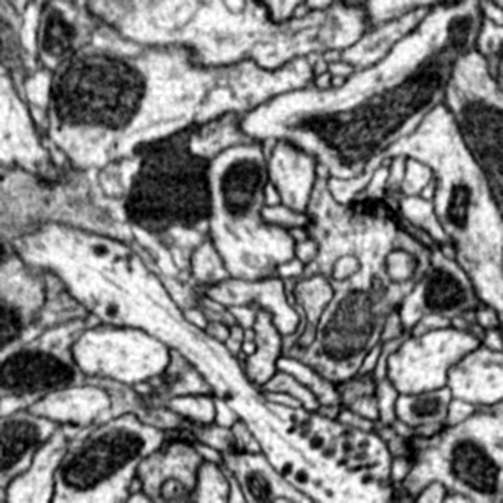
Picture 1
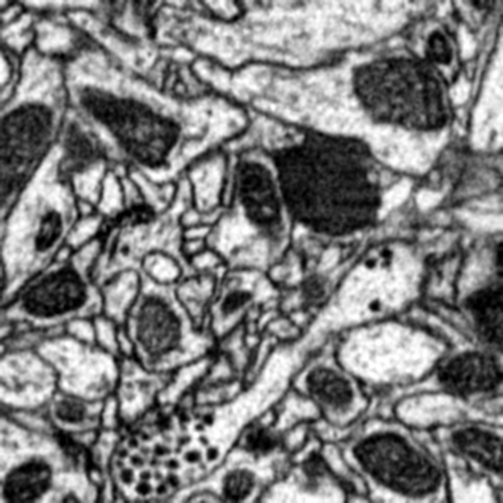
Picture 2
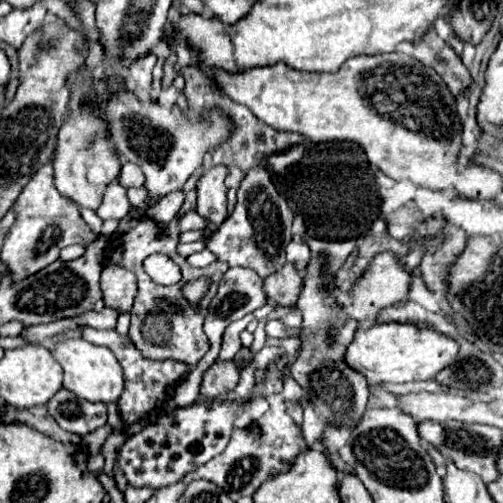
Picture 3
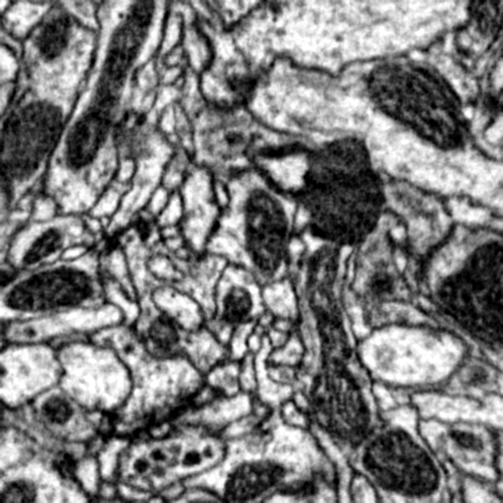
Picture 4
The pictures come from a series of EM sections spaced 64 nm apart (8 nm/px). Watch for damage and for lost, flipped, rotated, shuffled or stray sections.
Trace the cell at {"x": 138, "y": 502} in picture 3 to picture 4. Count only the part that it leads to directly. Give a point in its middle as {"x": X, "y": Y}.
{"x": 129, "y": 495}

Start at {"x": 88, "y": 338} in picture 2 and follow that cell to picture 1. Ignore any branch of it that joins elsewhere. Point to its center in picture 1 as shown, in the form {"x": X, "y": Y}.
{"x": 428, "y": 323}

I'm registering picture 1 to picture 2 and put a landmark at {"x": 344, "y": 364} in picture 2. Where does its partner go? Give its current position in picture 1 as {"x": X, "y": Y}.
{"x": 156, "y": 363}

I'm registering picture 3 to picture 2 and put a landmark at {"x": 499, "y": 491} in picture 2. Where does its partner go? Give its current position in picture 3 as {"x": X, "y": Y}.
{"x": 492, "y": 489}

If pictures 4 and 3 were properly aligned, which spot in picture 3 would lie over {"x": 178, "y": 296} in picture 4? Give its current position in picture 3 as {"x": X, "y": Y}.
{"x": 171, "y": 297}

